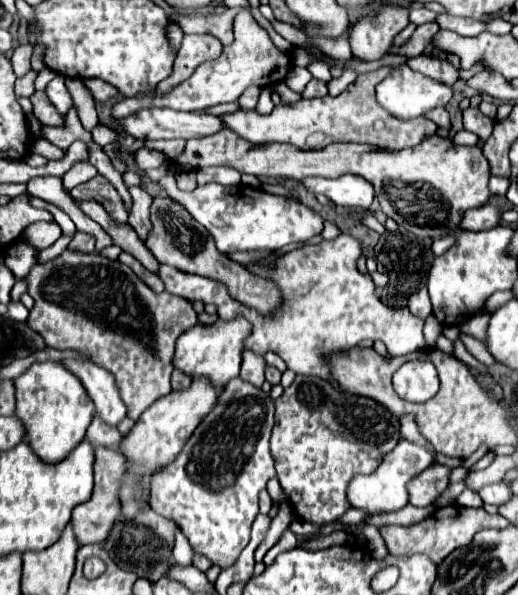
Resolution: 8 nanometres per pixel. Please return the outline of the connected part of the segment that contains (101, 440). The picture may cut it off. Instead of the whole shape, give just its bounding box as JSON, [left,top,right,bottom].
[87,419,123,453]

